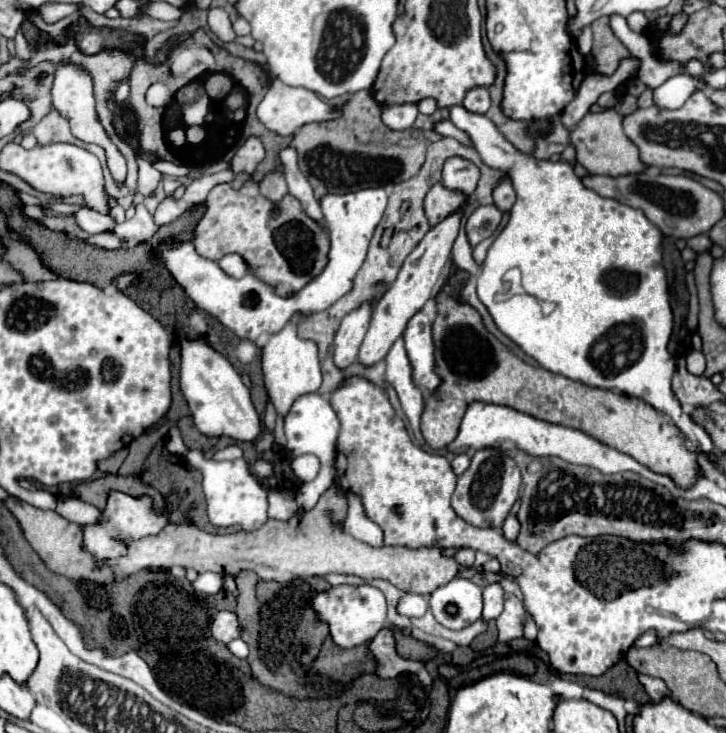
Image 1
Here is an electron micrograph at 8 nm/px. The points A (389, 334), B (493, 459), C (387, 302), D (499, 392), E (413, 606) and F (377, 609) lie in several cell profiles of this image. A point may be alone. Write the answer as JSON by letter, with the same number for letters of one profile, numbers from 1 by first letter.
{"A":1,"B":2,"C":1,"D":3,"E":4,"F":5}

